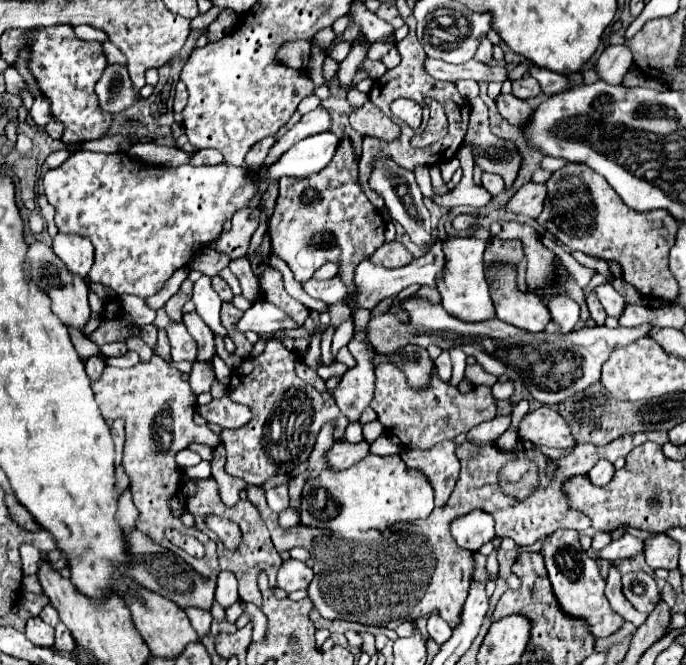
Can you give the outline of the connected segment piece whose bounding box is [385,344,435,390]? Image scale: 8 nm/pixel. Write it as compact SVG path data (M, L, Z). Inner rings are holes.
M407 344L399 352L385 354L385 356L391 364L395 364L405 374L411 388L417 388L417 390L429 388L429 380L433 378L435 362L431 360L427 348Z

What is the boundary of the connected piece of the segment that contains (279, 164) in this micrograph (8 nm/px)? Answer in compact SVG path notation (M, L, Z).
M321 132L315 136L309 136L301 142L297 142L293 148L289 148L269 170L273 178L291 176L291 178L305 178L311 174L317 174L323 170L331 156L335 154L335 148L339 144L339 138L333 132Z

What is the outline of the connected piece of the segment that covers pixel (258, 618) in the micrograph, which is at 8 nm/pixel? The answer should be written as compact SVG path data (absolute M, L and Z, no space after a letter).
M245 603L243 614L251 616L251 624L253 624L253 636L251 636L251 644L261 642L261 636L265 636L267 632L267 619L259 608L255 608L252 603Z

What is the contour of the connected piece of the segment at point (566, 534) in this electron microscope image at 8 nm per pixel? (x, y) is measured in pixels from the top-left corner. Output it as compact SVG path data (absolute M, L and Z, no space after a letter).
M557 530L549 538L545 538L541 546L541 556L545 558L545 568L553 584L553 594L557 596L557 602L561 604L561 608L565 608L565 612L589 620L589 630L597 638L613 634L623 624L623 618L611 610L603 594L605 580L599 576L595 560L581 548L579 534L575 530Z

